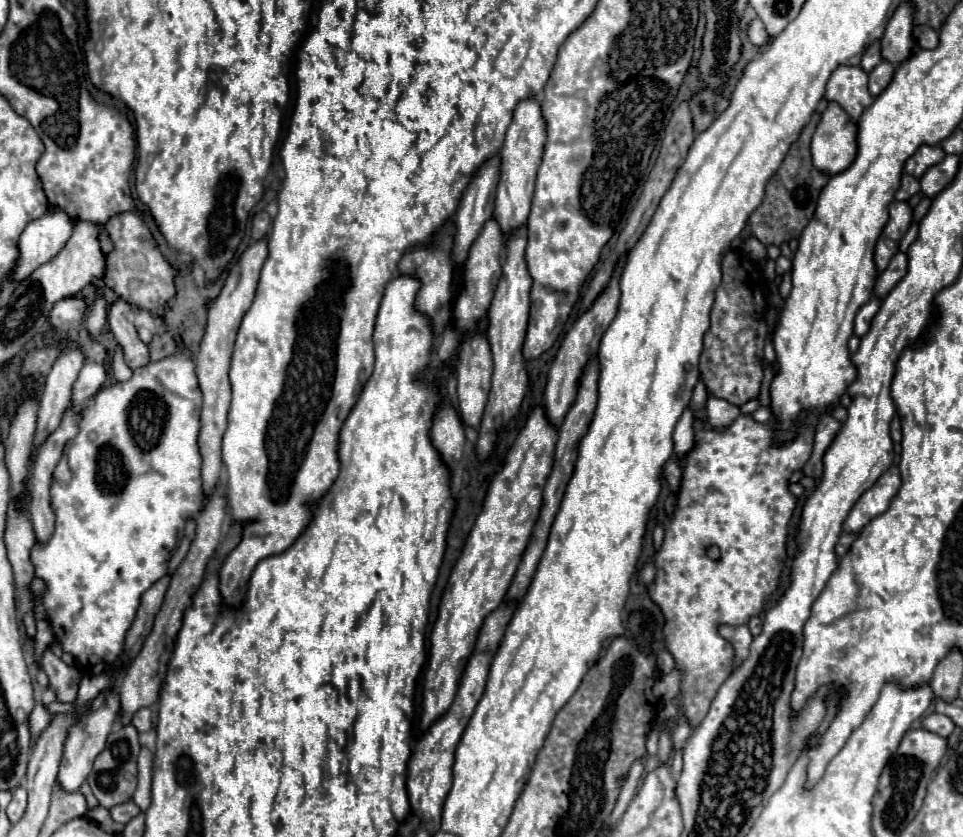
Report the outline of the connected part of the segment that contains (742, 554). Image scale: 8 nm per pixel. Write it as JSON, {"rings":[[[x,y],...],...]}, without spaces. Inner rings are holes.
{"rings":[[[740,415],[726,431],[720,431],[720,433],[712,431],[712,429],[704,429],[702,423],[694,423],[694,429],[696,429],[696,445],[684,459],[684,475],[682,475],[682,485],[680,485],[680,491],[678,491],[678,507],[676,507],[676,511],[670,519],[666,519],[662,511],[658,515],[658,521],[662,521],[666,525],[666,535],[664,535],[664,543],[662,543],[658,555],[656,555],[656,579],[650,587],[650,597],[662,609],[662,613],[666,617],[666,625],[664,625],[666,647],[674,655],[676,665],[684,671],[684,679],[682,679],[682,687],[680,687],[684,697],[682,697],[678,709],[684,709],[690,725],[700,725],[700,721],[706,717],[706,713],[710,709],[710,703],[712,703],[712,697],[716,695],[716,689],[720,689],[720,685],[728,679],[728,673],[732,669],[732,657],[734,657],[732,645],[718,635],[716,627],[722,625],[722,623],[724,625],[746,625],[750,621],[750,617],[760,615],[764,611],[768,599],[776,593],[776,589],[780,585],[780,575],[784,571],[784,561],[786,561],[788,527],[790,527],[790,519],[794,515],[794,509],[798,507],[798,499],[790,493],[788,481],[790,481],[790,475],[796,469],[802,469],[808,463],[808,457],[812,455],[812,437],[814,437],[812,429],[814,427],[810,427],[810,423],[802,423],[800,435],[796,437],[796,441],[790,441],[788,445],[774,445],[772,423],[756,423],[750,415]],[[710,545],[716,545],[720,549],[720,559],[718,561],[712,561],[710,557],[706,557],[706,549]]]}

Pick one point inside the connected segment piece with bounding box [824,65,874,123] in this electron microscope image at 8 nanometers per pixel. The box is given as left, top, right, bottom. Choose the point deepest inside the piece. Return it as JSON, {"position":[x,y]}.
{"position":[848,86]}

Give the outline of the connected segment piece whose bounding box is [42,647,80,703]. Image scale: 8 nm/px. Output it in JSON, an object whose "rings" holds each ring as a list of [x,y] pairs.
{"rings":[[[48,647],[42,653],[42,669],[50,679],[50,685],[58,693],[58,701],[74,701],[78,683],[80,683],[80,673],[74,667],[66,667],[62,659],[58,659],[52,649]]]}

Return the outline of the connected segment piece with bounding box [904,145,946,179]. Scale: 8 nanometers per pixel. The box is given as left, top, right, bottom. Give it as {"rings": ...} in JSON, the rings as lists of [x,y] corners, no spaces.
{"rings":[[[922,145],[904,165],[904,171],[908,175],[914,175],[916,179],[920,179],[924,175],[924,171],[936,163],[940,163],[944,159],[944,151],[938,145]]]}

